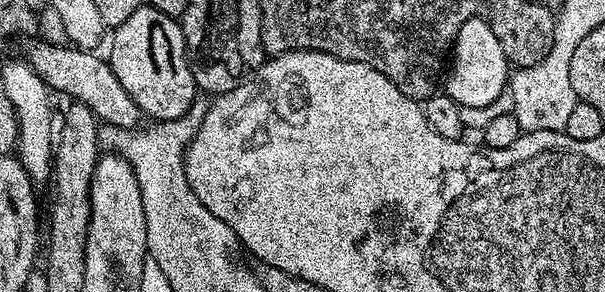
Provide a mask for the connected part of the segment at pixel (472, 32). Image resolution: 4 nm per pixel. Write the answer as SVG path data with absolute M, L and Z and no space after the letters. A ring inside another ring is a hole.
M474 16L463 23L459 33L455 35L454 56L455 61L452 64L450 61L449 71L446 73L448 76L445 92L458 102L460 108L489 106L489 102L494 102L497 94L501 94L501 90L508 87L507 55L505 50L501 50L501 42L497 42L497 34L493 34L493 30L483 21L482 16Z

